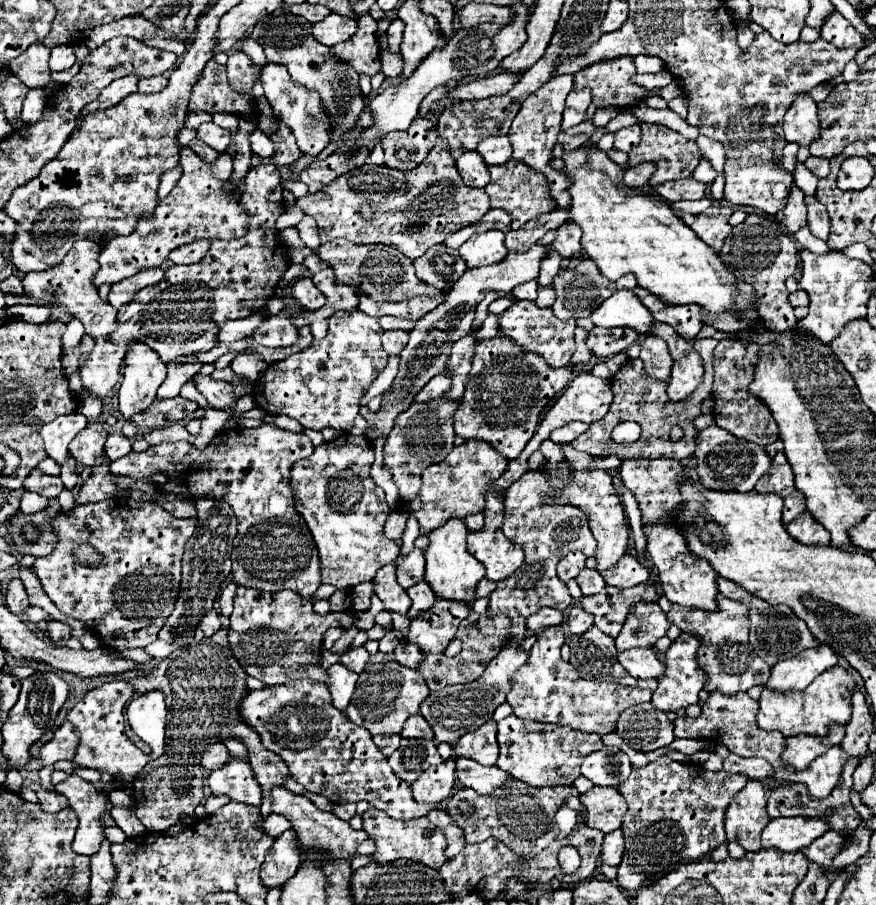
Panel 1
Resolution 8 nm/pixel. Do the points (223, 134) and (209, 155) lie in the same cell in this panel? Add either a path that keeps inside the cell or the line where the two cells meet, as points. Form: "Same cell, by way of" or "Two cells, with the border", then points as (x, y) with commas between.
Two cells, with the border (196, 138), (200, 139), (203, 143), (209, 145), (209, 147), (212, 147), (215, 151), (218, 151), (218, 154)

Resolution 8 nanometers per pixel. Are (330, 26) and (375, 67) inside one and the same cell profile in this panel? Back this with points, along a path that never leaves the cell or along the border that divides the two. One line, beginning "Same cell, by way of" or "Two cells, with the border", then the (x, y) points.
Two cells, with the border (329, 48), (337, 43), (352, 39), (353, 35), (357, 32), (358, 20)

